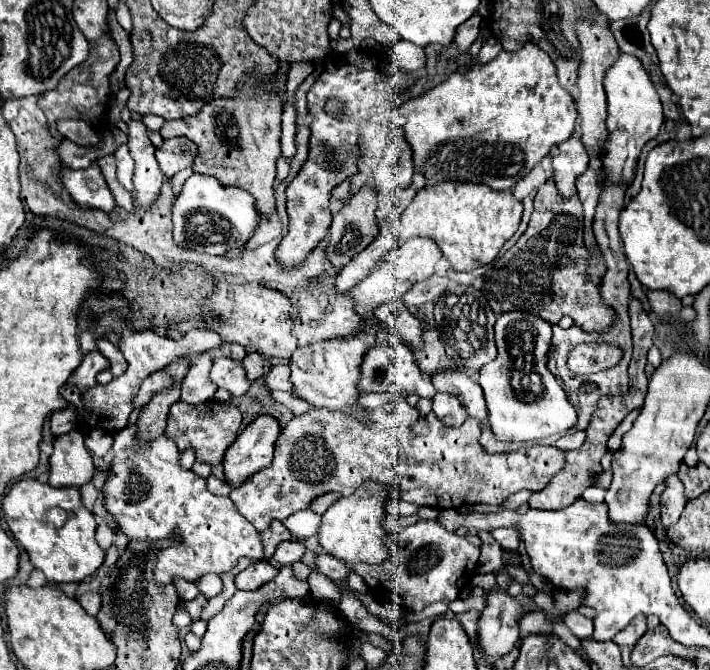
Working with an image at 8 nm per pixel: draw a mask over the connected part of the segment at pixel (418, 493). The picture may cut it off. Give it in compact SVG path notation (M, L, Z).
M405 397L395 399L379 409L367 411L367 417L369 417L367 421L359 421L349 413L329 411L329 409L311 409L299 417L293 417L275 443L273 463L267 469L255 473L249 481L243 483L243 487L231 491L229 497L235 503L235 509L249 523L253 523L257 531L265 531L273 519L285 519L305 509L315 497L329 491L351 495L367 479L391 485L393 499L403 499L417 505L431 505L443 509L459 509L463 505L475 505L475 503L499 505L511 493L517 493L521 489L541 491L565 465L565 451L555 445L531 445L501 455L487 453L479 443L481 423L471 417L461 427L447 427L435 417L435 413L429 413L427 415L431 429L429 435L415 437L411 433L411 425L419 417L419 411L417 407L409 405Z

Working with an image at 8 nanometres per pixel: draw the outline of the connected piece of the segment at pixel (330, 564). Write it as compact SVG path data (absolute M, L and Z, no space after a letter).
M321 553L321 555L317 557L315 565L317 565L317 569L319 569L323 575L331 577L333 581L337 581L337 579L347 579L349 573L351 573L351 569L347 567L345 561L341 563L339 559L329 557L329 553Z

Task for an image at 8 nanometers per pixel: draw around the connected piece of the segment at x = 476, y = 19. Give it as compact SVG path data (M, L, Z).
M477 13L471 19L467 19L463 25L459 25L457 35L455 35L455 43L457 43L461 53L465 53L473 45L473 41L477 39L479 25L481 25L481 17Z

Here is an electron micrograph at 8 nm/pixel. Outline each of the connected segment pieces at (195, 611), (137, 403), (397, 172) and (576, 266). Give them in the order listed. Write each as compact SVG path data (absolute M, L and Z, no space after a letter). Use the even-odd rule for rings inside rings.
M199 593L199 595L197 595L197 597L193 599L193 601L187 601L187 603L185 603L185 607L187 607L187 611L189 611L189 615L191 615L191 617L193 617L195 621L199 619L199 615L201 615L201 611L203 611L203 607L207 605L207 601L209 601L209 599L207 599L207 597L203 595L203 593Z
M157 371L153 375L149 375L141 387L139 387L139 393L135 395L135 401L133 401L133 407L135 409L141 409L159 389L165 389L171 385L171 377L165 373L165 371Z
M395 129L387 139L387 147L379 163L373 167L371 187L377 193L389 193L395 189L405 189L413 181L413 161L411 149L403 139L403 131ZM397 147L397 149L395 149Z
M547 179L537 195L535 207L531 213L531 221L527 231L517 241L513 253L515 263L497 265L491 263L485 271L483 295L487 297L495 315L505 311L527 311L537 317L559 323L563 315L569 315L575 325L579 325L587 333L603 333L611 325L619 321L617 313L603 301L601 285L591 281L587 273L587 257L589 251L583 243L583 203L579 195L561 197L555 181ZM511 305L519 305L521 309L511 309Z

